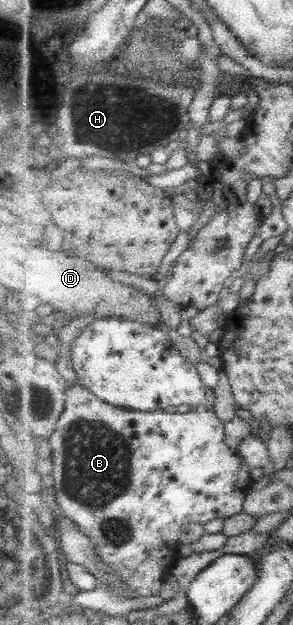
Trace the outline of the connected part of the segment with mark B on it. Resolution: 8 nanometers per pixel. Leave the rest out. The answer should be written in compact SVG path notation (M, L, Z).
M75 382L67 389L66 405L63 414L56 422L53 434L43 443L45 460L54 465L53 486L55 487L55 497L59 508L77 526L89 535L94 544L98 557L106 562L115 575L125 583L125 589L131 593L131 597L158 597L163 588L163 582L171 575L176 566L176 562L181 558L181 544L179 534L183 526L189 522L196 522L201 525L211 522L211 520L225 520L244 510L244 502L251 492L251 485L255 480L251 479L251 467L241 461L237 456L237 450L233 450L225 444L225 423L219 420L213 405L199 405L192 407L186 413L167 413L161 410L153 412L141 412L140 410L121 408L120 406L109 404L100 397L91 393L79 382Z

